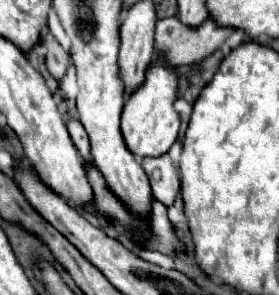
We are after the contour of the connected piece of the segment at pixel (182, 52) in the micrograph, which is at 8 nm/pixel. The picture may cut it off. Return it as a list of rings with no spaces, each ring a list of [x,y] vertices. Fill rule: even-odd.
[[[210,16],[198,28],[184,27],[178,23],[176,17],[172,19],[162,19],[156,23],[154,31],[154,49],[156,57],[164,57],[166,67],[180,67],[180,65],[191,65],[201,62],[210,56],[217,49],[230,50],[238,46],[241,42],[249,40],[249,37],[240,29],[218,27]],[[214,44],[217,45],[214,46]]]

